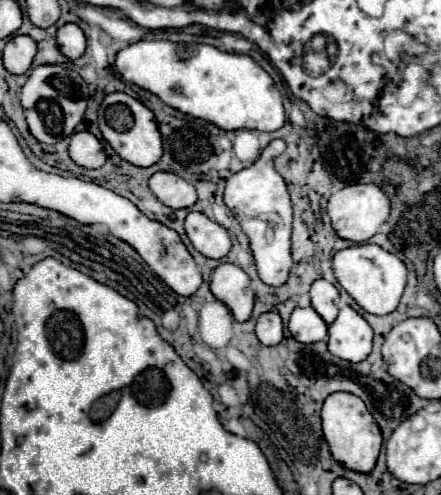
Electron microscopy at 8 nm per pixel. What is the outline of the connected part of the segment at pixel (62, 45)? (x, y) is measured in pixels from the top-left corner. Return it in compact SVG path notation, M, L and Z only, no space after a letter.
M64 24L62 28L58 28L56 32L56 42L58 42L58 48L60 52L70 58L70 60L76 60L84 54L86 50L86 38L84 38L84 32L80 26L76 24Z

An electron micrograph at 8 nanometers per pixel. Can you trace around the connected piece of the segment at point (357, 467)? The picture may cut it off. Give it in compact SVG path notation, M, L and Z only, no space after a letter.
M348 392L330 394L322 408L322 430L330 452L338 464L362 474L368 474L374 468L382 448L382 434L374 416L368 412L366 404L358 396Z

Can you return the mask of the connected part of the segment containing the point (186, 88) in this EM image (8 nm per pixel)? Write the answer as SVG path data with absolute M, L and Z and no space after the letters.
M140 40L116 54L116 72L152 94L164 104L206 120L222 130L262 130L274 132L284 126L280 92L272 78L246 54L222 52L208 44L180 48L168 40Z

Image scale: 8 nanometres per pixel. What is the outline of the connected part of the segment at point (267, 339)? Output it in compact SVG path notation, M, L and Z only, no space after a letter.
M266 312L256 322L256 336L264 346L276 346L282 340L282 318L276 312Z

